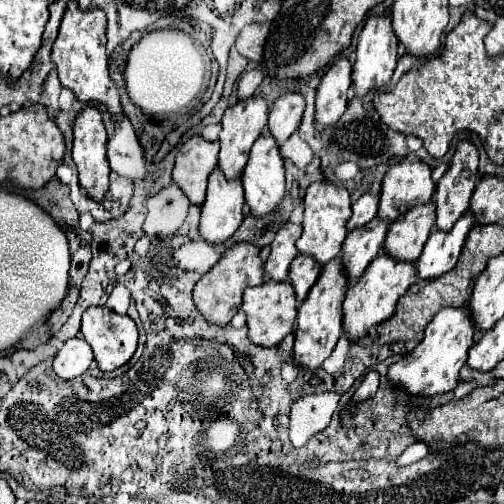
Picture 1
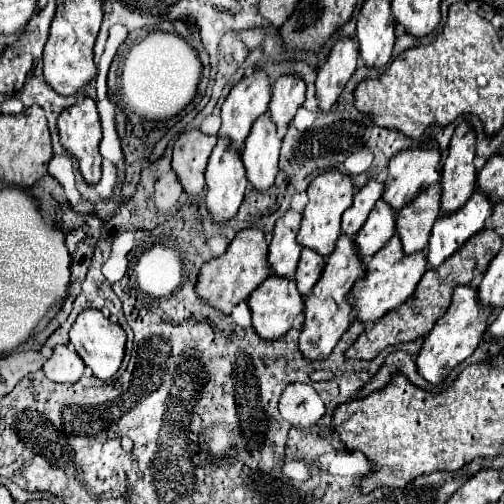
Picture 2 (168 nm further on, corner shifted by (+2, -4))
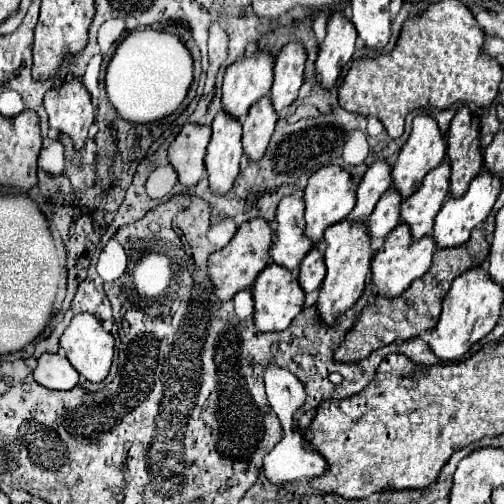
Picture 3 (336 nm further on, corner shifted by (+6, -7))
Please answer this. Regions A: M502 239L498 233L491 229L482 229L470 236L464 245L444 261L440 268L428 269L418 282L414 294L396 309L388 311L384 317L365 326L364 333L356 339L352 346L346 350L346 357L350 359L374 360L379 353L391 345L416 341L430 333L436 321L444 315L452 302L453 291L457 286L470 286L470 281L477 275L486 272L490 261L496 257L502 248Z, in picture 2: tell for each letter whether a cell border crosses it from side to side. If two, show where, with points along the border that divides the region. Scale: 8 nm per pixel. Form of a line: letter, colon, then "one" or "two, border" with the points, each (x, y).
A: one

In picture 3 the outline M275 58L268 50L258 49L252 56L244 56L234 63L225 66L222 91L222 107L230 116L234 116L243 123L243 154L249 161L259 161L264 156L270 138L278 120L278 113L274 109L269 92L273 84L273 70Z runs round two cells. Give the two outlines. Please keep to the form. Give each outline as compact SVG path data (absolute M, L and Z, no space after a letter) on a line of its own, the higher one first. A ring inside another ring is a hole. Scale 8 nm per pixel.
M258 49L252 56L244 56L234 63L228 63L225 66L222 91L222 107L230 116L242 120L247 116L248 109L261 96L269 95L273 84L273 70L275 58L268 50Z
M269 95L261 96L248 109L248 114L242 119L243 123L243 154L249 161L259 161L264 156L270 138L278 120L278 113L274 109Z

